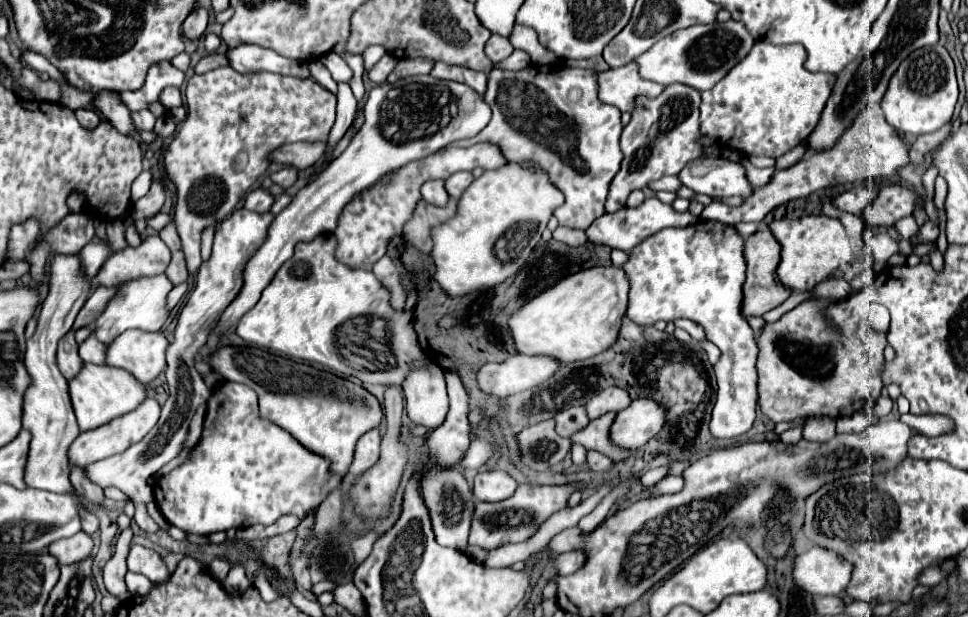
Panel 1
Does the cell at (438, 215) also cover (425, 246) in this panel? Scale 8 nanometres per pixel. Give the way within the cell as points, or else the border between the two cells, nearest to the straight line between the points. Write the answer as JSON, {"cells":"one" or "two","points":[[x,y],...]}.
{"cells":"one","points":[[421,235]]}

